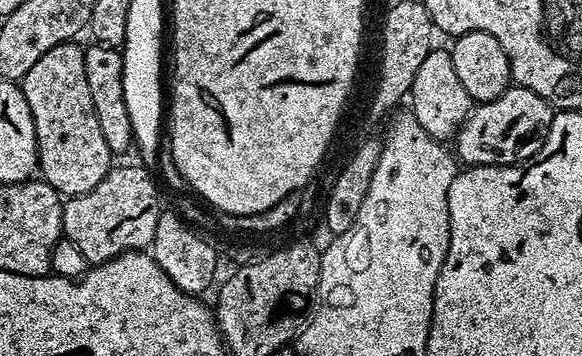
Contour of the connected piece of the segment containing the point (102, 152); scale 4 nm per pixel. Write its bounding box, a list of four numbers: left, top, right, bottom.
[19,40,115,199]

